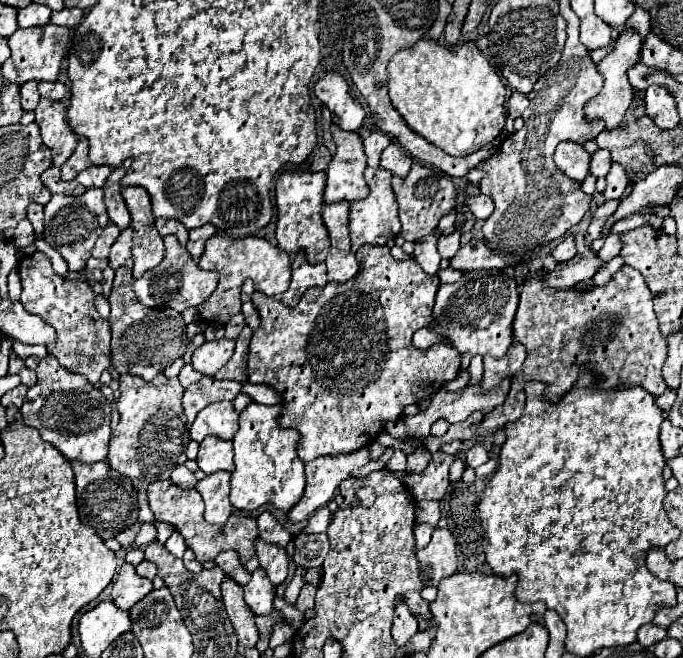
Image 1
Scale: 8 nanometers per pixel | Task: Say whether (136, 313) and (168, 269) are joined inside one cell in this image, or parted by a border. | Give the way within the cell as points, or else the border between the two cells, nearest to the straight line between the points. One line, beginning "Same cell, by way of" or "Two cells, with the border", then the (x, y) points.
Two cells, with the border (134, 279), (133, 290), (135, 291), (136, 299), (143, 306), (156, 309), (173, 309), (182, 313)

